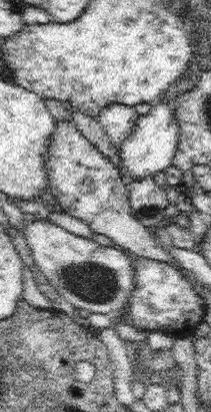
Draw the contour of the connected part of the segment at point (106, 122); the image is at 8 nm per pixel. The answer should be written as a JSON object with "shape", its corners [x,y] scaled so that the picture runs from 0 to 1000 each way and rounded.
{"shape":[[[502,255],[464,291],[488,316],[512,325],[540,357],[573,359],[635,318],[635,306],[659,286],[635,260],[588,255]]]}

